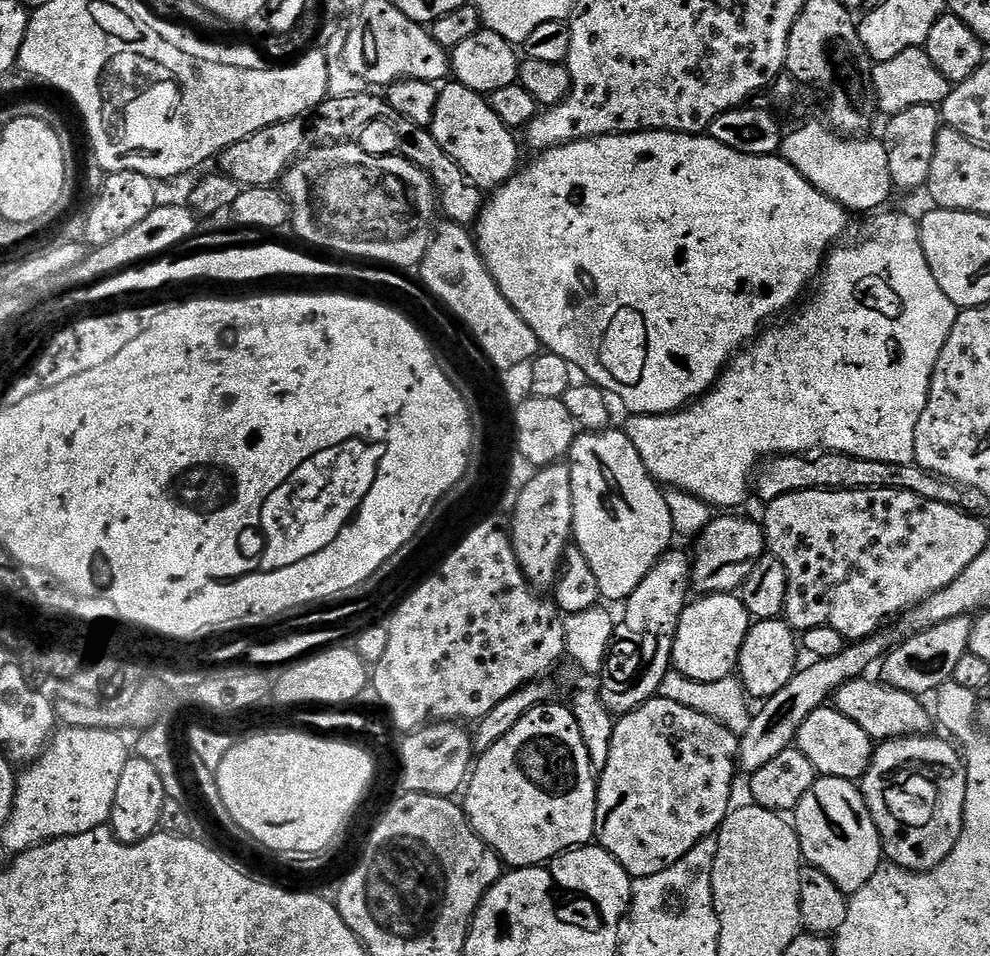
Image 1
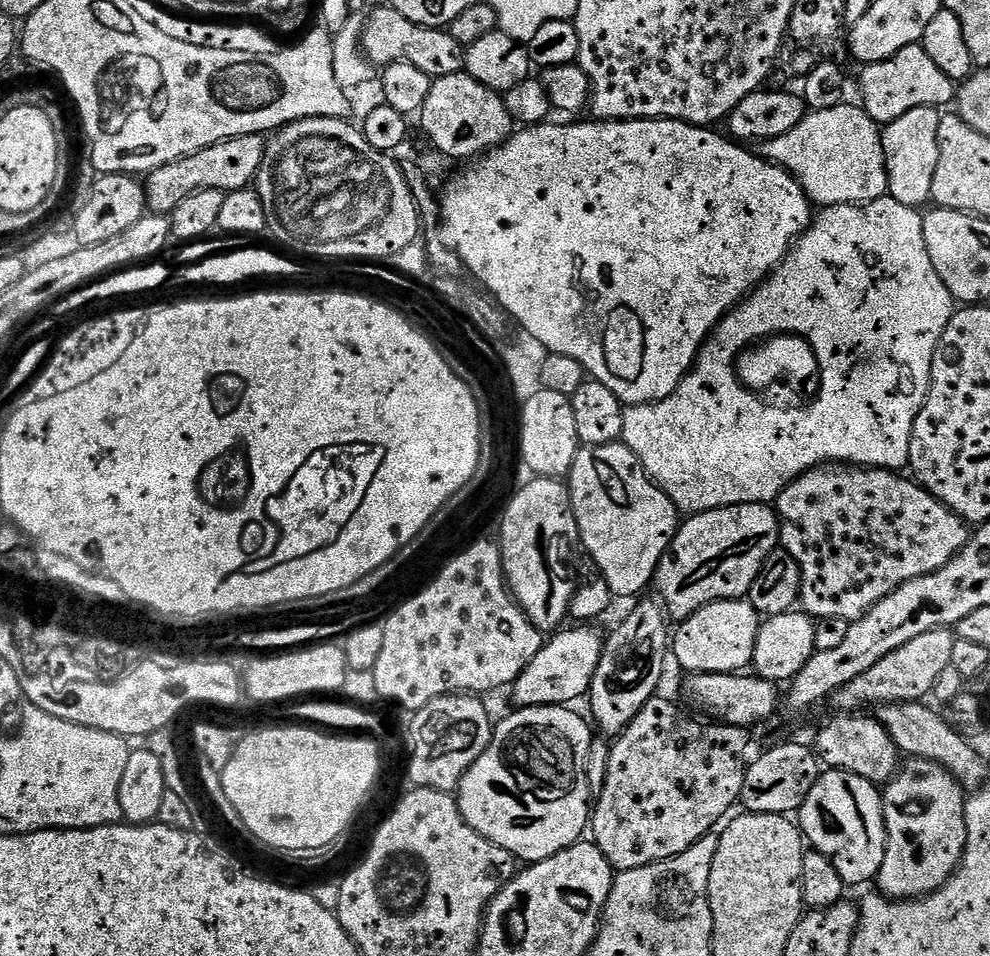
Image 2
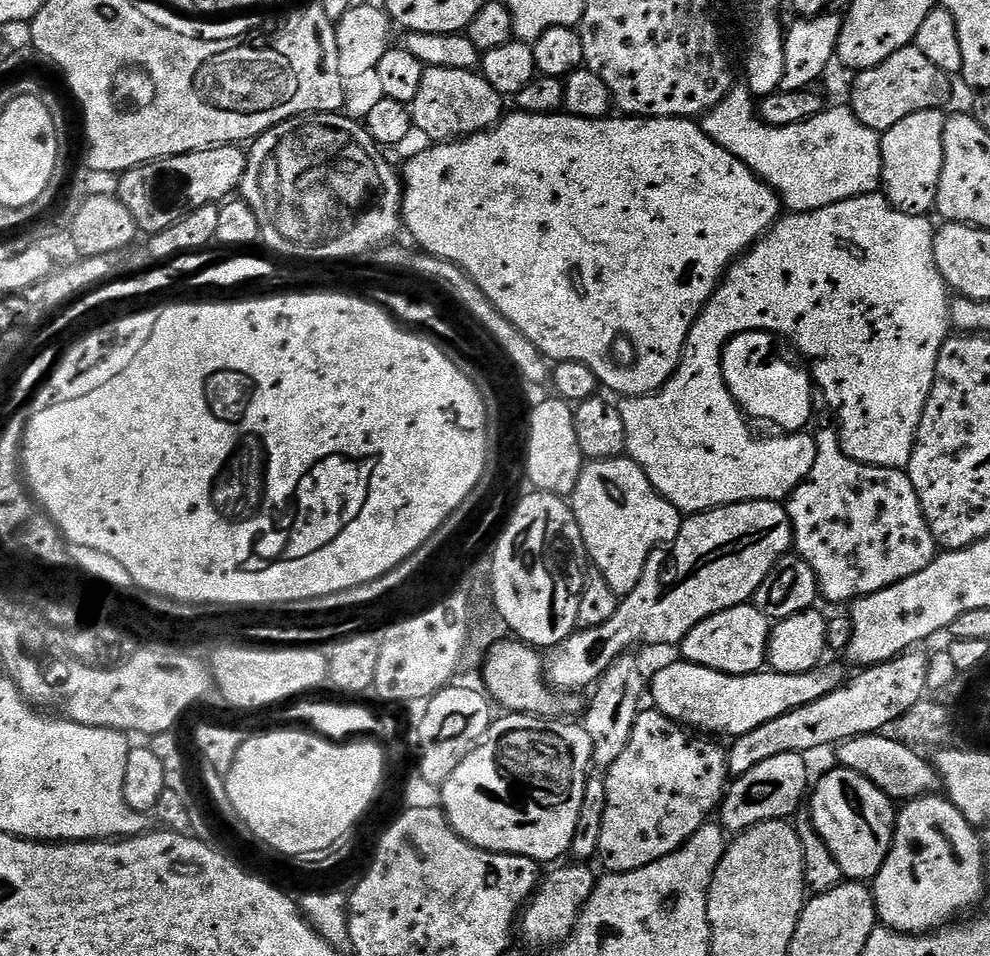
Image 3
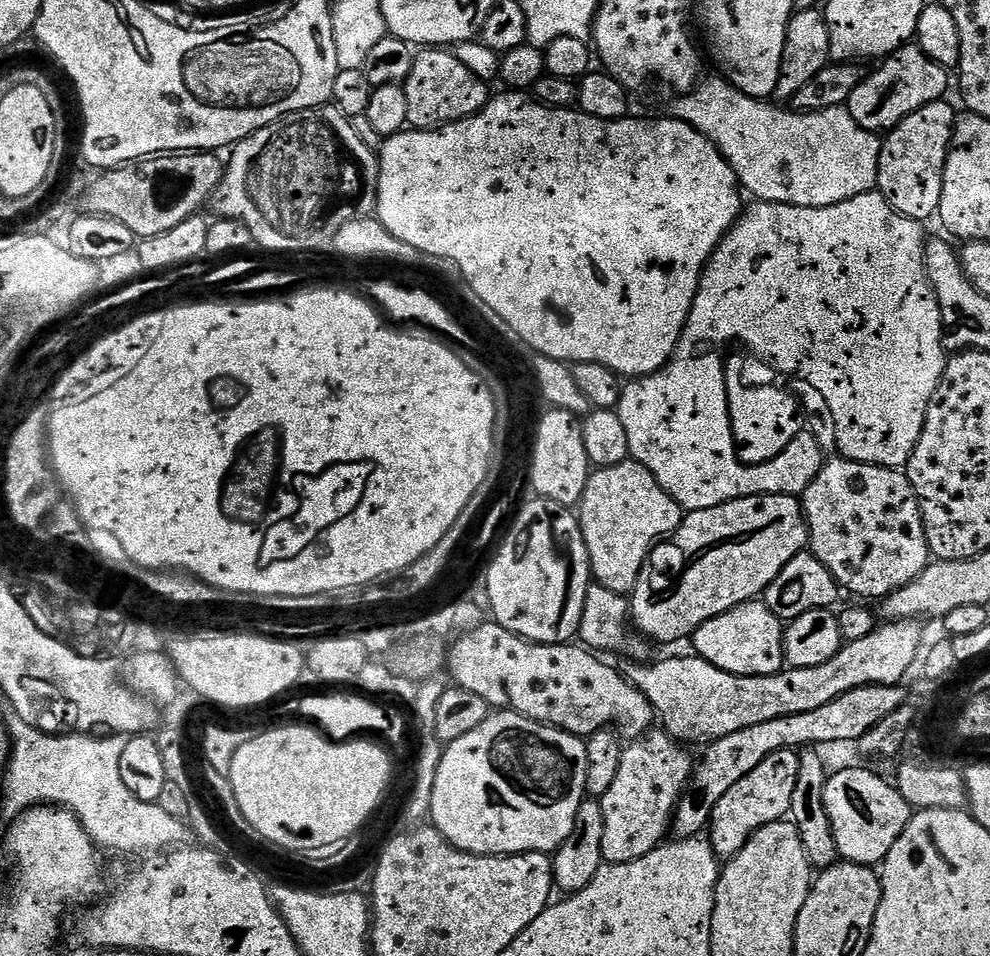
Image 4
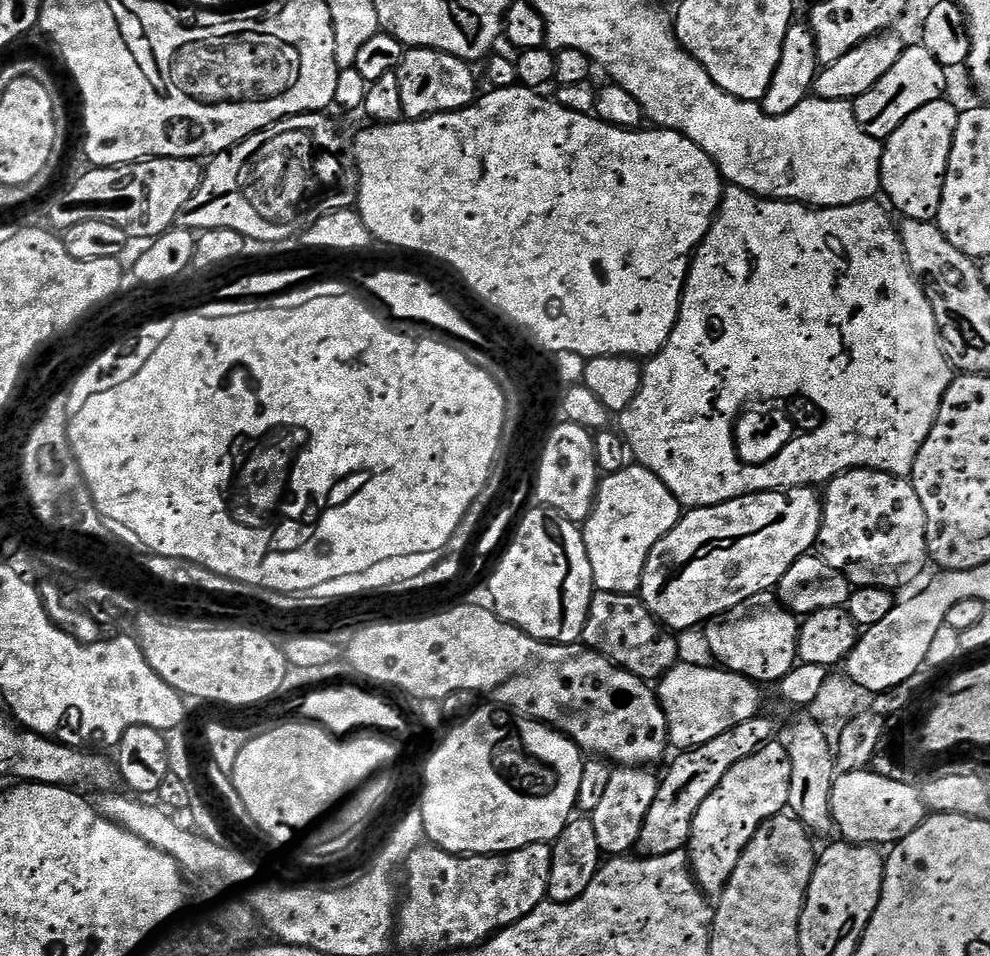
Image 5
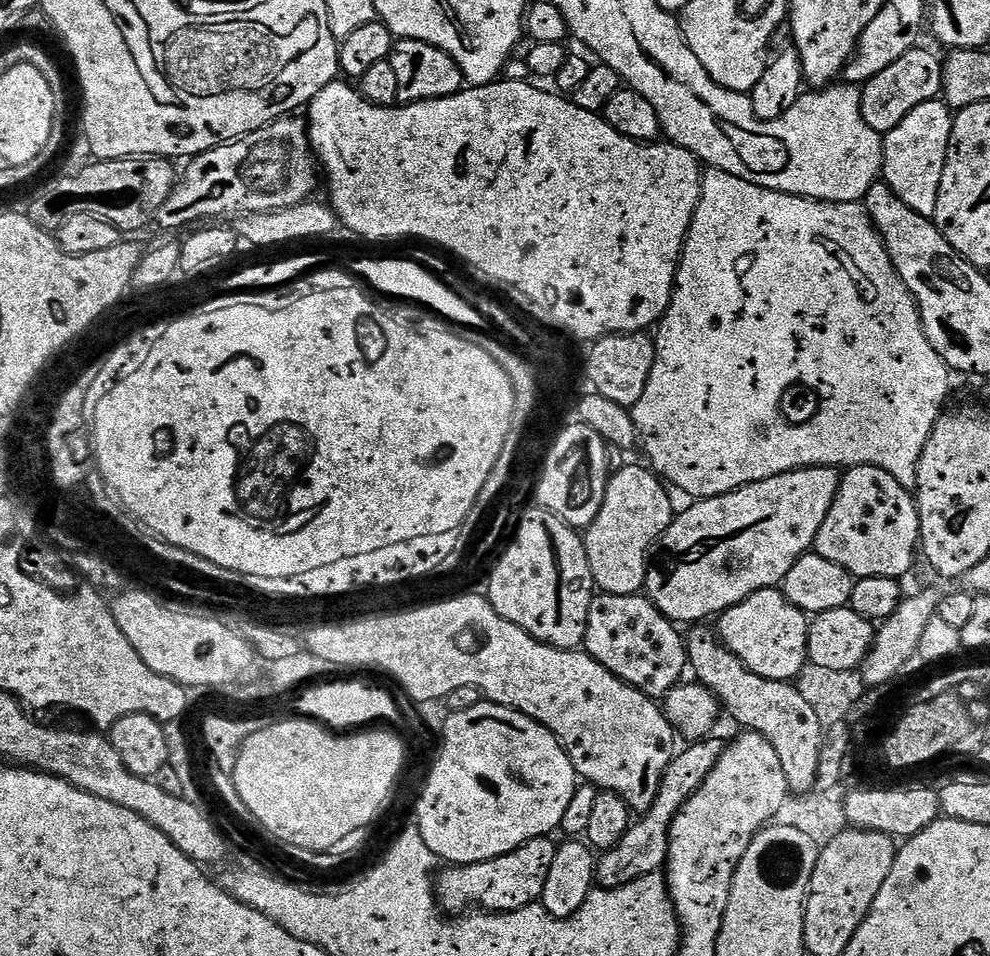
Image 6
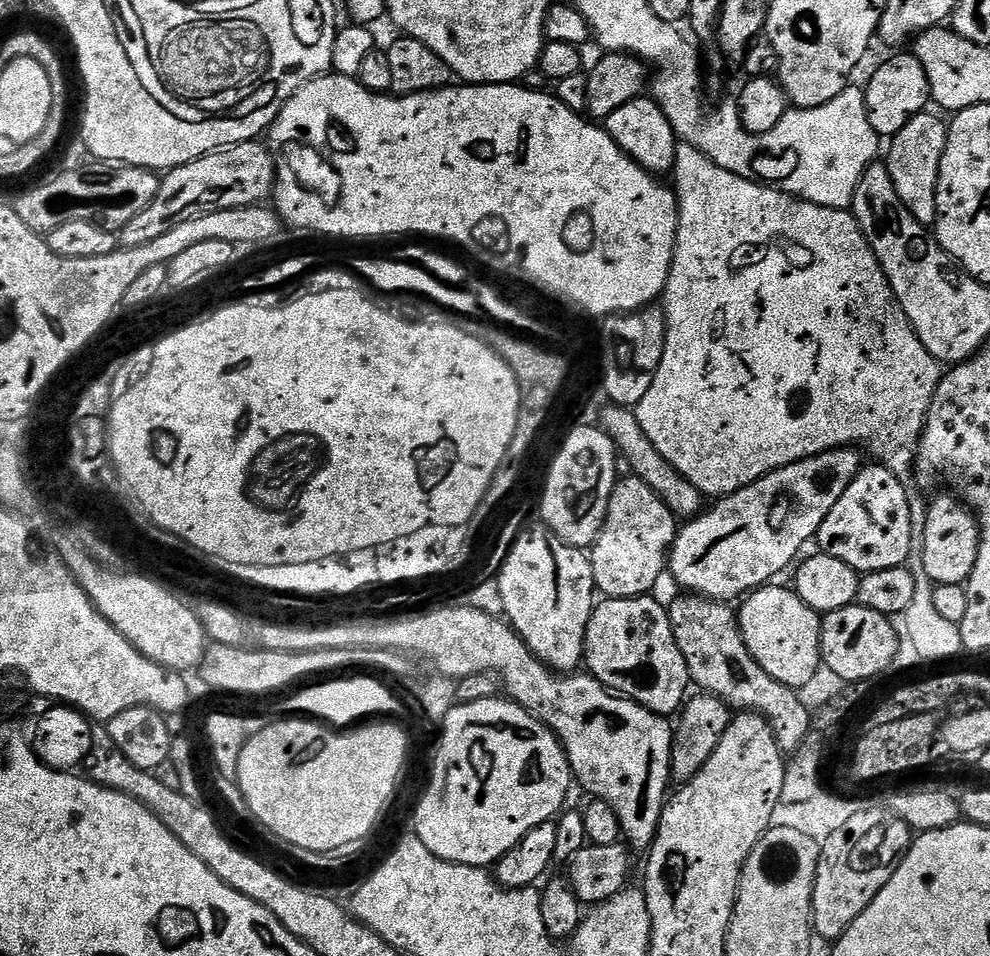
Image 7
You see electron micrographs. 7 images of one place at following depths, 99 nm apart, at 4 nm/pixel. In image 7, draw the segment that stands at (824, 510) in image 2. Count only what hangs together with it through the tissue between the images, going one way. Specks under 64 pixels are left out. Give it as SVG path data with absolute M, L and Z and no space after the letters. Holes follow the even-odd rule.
M875 462L861 467L859 474L846 486L846 494L834 502L834 510L826 514L826 522L816 532L815 543L820 544L819 551L830 558L838 558L838 562L846 562L854 571L861 574L877 572L878 570L890 570L907 565L910 546L914 542L910 530L910 506L908 505L909 489L906 490L905 481L898 479L890 470L886 470L882 464Z

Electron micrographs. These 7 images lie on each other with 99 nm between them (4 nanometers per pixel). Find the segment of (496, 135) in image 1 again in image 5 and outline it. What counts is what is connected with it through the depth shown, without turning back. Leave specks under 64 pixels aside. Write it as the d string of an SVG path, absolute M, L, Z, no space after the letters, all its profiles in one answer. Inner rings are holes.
M408 48L400 65L396 67L398 87L402 90L402 110L410 120L424 120L427 116L453 112L468 108L477 99L476 76L472 73L473 65L469 61L458 58L454 54L439 52L433 48Z

